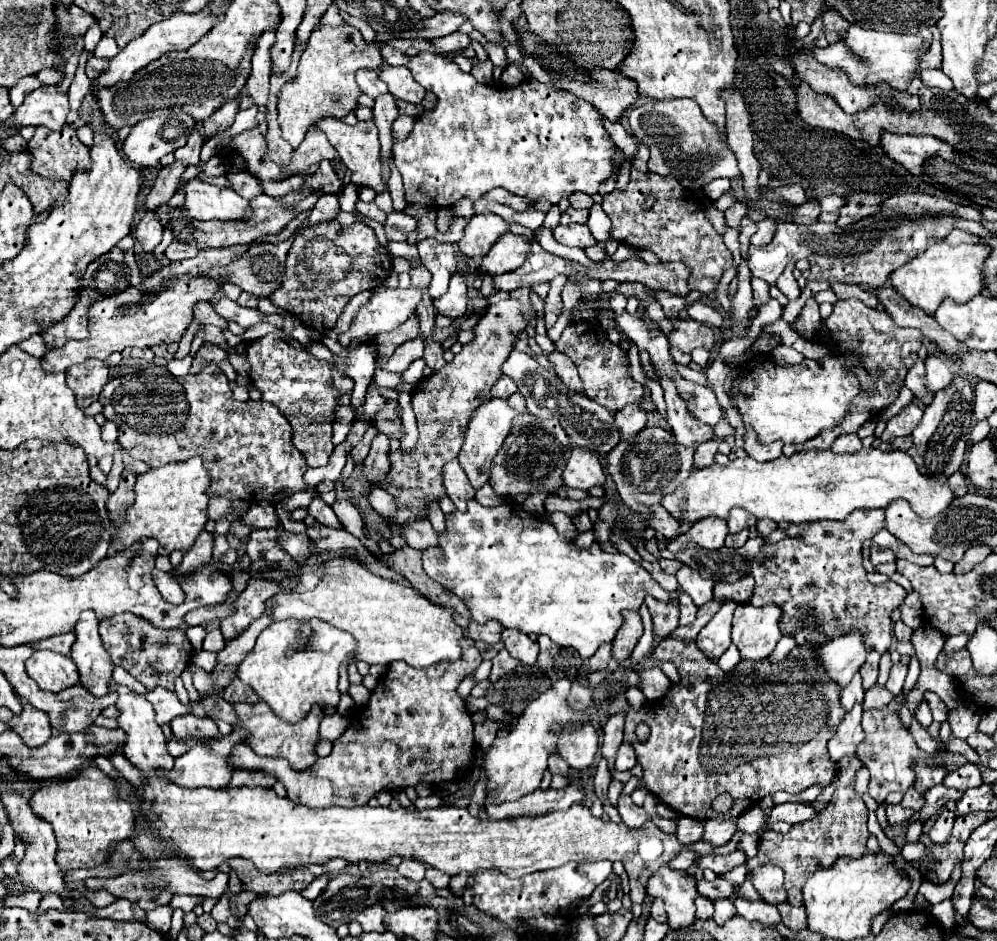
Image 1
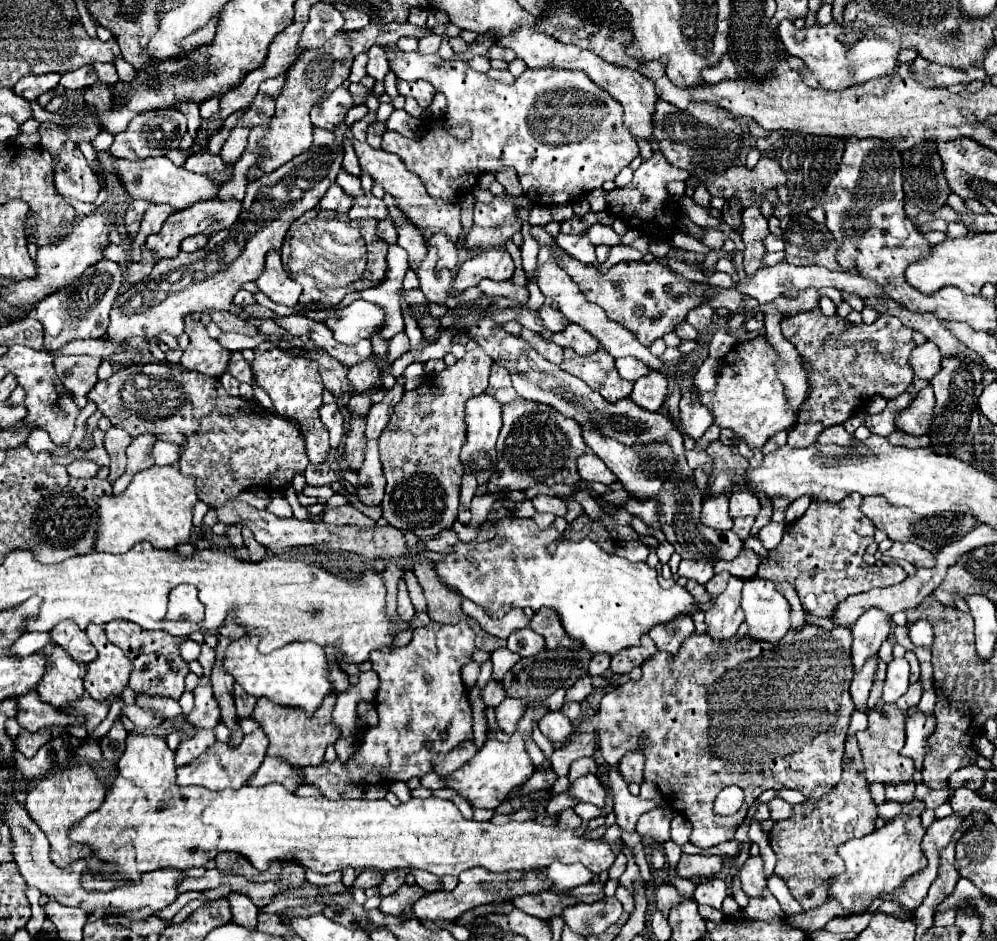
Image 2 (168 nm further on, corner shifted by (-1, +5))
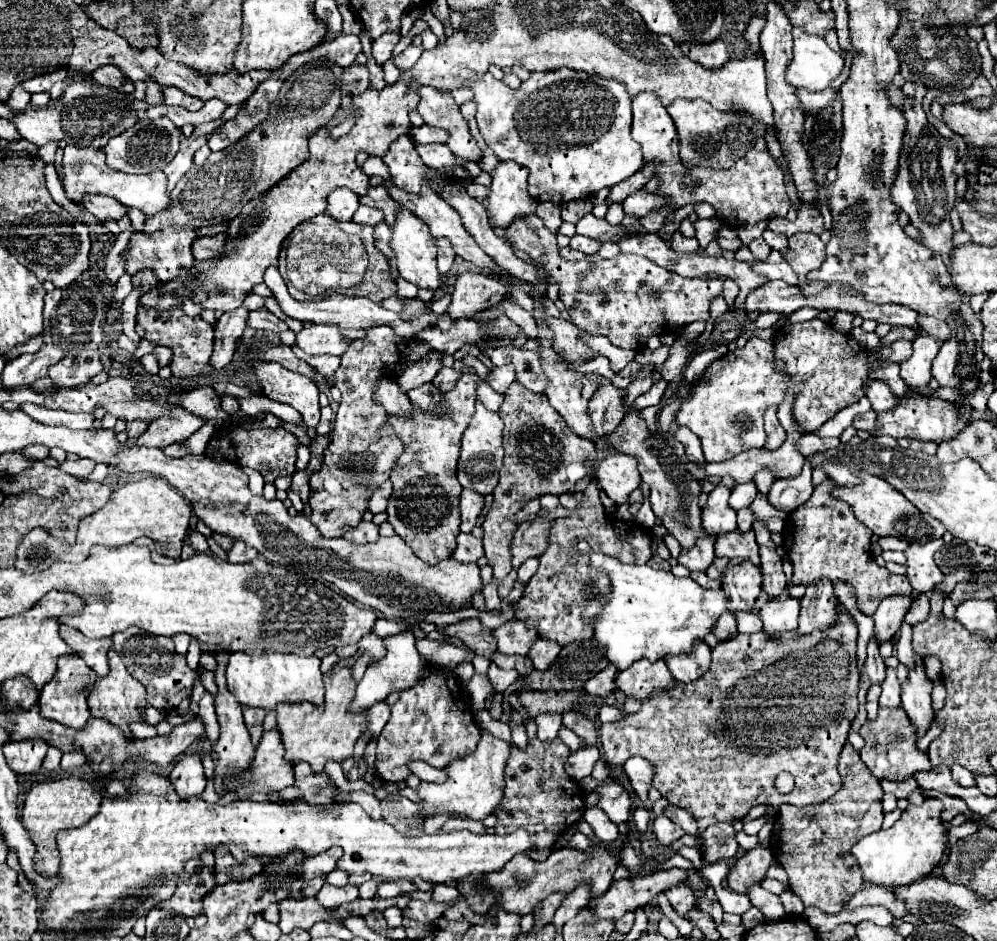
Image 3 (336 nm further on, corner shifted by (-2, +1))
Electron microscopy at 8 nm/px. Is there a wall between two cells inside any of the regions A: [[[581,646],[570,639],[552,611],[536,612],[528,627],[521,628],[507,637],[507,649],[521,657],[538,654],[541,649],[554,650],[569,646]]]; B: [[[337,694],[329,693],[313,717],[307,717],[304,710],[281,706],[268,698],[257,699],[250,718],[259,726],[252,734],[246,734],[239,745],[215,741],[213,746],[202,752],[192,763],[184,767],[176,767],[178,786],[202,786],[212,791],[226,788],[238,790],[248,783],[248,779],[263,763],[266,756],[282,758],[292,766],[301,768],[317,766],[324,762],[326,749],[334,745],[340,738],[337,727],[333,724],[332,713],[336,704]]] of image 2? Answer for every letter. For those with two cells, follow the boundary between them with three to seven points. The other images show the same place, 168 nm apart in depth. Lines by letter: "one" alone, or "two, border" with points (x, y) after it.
A: two, border (528, 627), (543, 638), (545, 647)
B: two, border (259, 726), (268, 742), (265, 750), (266, 755)

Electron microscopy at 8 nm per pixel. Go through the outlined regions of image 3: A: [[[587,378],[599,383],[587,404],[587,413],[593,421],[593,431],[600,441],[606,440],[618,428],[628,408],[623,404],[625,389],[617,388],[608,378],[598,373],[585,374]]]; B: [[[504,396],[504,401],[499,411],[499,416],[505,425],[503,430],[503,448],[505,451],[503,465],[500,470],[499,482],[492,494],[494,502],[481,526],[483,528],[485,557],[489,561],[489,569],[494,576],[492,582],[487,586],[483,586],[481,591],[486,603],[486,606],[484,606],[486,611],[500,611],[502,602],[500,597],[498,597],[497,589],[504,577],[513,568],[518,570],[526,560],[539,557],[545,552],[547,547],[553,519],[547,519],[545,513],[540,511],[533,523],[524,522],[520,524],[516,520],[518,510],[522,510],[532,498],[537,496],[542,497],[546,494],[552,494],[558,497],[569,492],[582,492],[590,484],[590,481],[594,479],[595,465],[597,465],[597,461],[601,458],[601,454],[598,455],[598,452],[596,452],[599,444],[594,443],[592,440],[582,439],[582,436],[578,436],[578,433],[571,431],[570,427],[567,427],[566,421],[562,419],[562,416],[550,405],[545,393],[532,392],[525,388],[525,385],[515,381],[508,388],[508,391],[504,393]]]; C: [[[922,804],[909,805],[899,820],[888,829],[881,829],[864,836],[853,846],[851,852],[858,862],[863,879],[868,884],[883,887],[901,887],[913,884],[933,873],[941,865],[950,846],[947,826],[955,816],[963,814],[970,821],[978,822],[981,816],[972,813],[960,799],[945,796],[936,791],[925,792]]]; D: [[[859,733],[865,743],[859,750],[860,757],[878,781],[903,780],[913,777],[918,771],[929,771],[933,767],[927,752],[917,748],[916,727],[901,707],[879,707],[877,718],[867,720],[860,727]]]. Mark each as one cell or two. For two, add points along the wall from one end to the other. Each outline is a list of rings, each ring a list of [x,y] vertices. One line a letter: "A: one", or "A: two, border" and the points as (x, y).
A: one
B: two, border (521, 524), (510, 540), (510, 563), (512, 568)
C: two, border (926, 797), (933, 796), (941, 801), (943, 809), (940, 817), (947, 825)
D: one

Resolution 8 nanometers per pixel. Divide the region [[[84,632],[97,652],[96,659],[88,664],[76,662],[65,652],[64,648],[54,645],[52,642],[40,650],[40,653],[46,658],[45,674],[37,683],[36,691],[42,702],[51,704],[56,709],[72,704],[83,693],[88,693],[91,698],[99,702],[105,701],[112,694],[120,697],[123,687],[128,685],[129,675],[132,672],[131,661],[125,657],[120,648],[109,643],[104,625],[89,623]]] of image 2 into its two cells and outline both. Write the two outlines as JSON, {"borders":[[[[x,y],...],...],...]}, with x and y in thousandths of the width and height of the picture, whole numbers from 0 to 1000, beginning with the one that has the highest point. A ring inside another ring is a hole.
{"borders":[[[[89,662],[84,672],[97,693],[96,700],[86,706],[84,733],[99,746],[112,738],[120,741],[132,714],[131,702],[120,689],[109,683],[104,664]]],[[[50,682],[40,691],[46,699],[45,716],[37,726],[36,734],[42,746],[56,753],[68,750],[83,736],[86,706],[76,704],[64,689]]]]}

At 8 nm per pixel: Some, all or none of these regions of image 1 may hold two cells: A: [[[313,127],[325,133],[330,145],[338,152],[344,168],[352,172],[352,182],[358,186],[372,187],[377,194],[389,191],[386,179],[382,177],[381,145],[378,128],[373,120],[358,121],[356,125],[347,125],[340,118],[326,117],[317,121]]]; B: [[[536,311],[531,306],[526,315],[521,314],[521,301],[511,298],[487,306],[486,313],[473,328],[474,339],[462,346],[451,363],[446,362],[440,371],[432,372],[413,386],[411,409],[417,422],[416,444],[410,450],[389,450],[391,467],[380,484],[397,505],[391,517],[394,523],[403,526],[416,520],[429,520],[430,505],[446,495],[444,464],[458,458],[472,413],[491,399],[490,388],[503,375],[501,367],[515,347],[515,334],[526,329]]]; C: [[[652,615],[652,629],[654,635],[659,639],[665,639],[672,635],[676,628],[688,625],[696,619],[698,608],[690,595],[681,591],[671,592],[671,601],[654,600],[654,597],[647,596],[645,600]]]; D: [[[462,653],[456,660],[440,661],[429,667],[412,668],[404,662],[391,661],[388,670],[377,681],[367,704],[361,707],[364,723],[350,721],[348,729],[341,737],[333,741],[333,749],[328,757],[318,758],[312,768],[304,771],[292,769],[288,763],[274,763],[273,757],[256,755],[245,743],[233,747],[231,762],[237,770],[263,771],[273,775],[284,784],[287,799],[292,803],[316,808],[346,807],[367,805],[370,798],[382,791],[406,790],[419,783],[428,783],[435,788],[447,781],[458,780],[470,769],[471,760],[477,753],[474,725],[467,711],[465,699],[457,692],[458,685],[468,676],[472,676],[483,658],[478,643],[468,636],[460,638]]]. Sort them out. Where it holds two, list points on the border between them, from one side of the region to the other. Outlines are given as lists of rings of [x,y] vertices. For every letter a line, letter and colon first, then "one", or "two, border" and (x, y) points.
A: one
B: one
C: two, border (679, 591), (678, 608), (679, 625)
D: one

